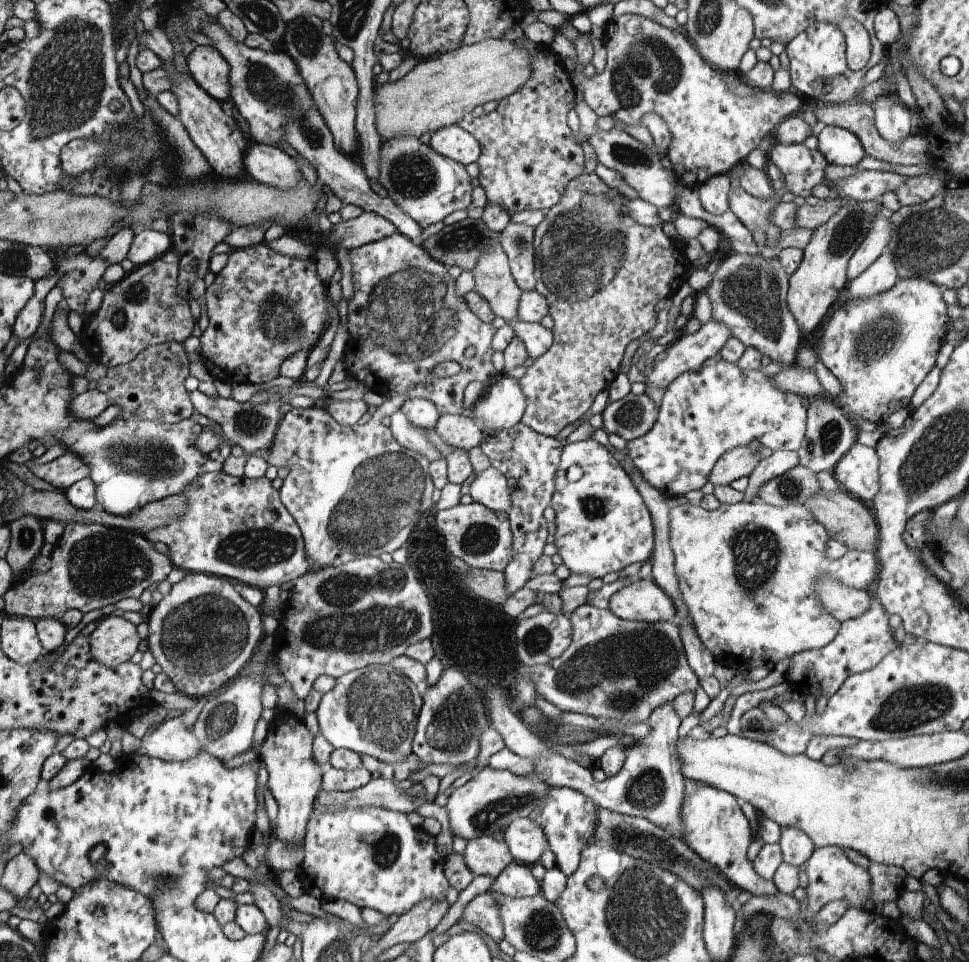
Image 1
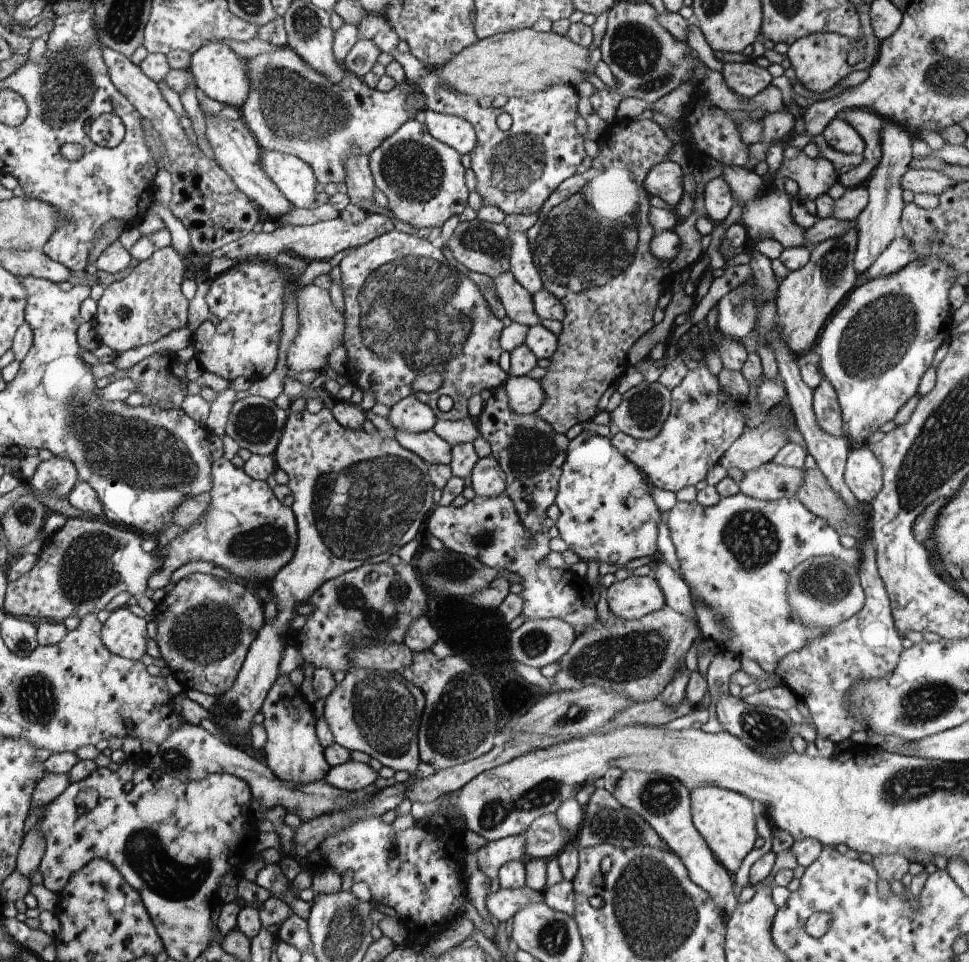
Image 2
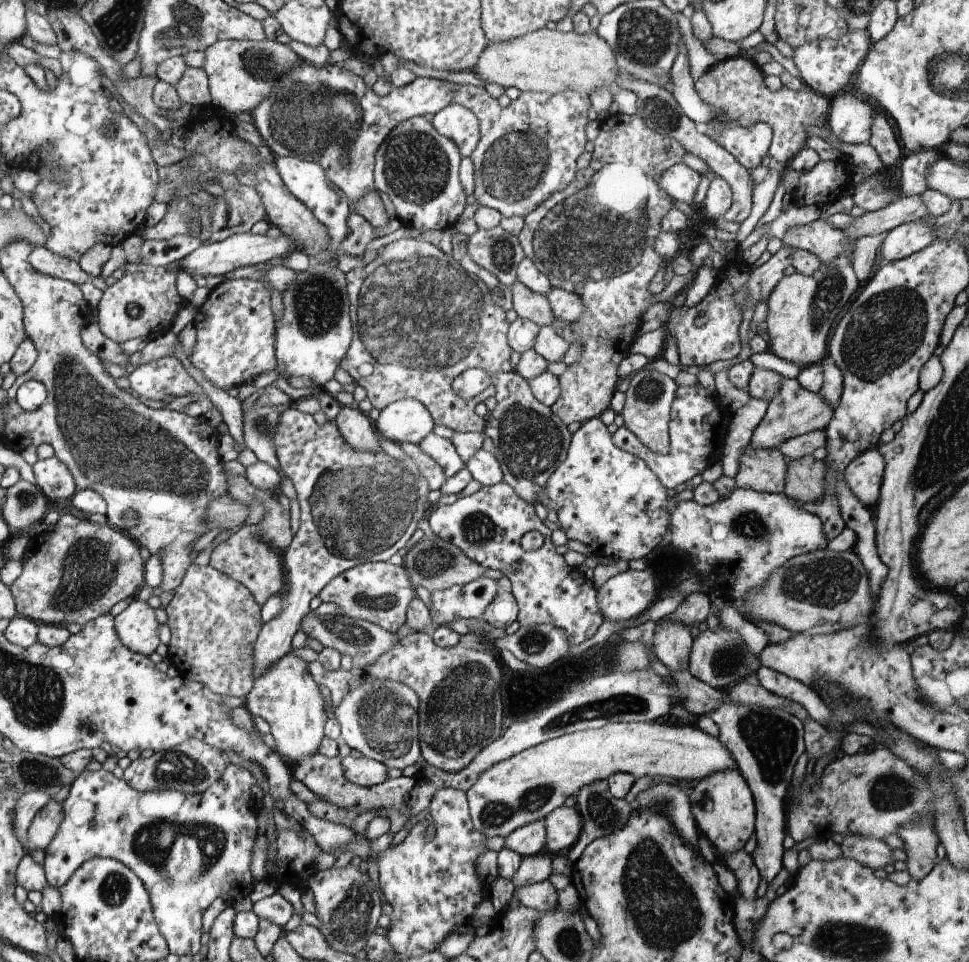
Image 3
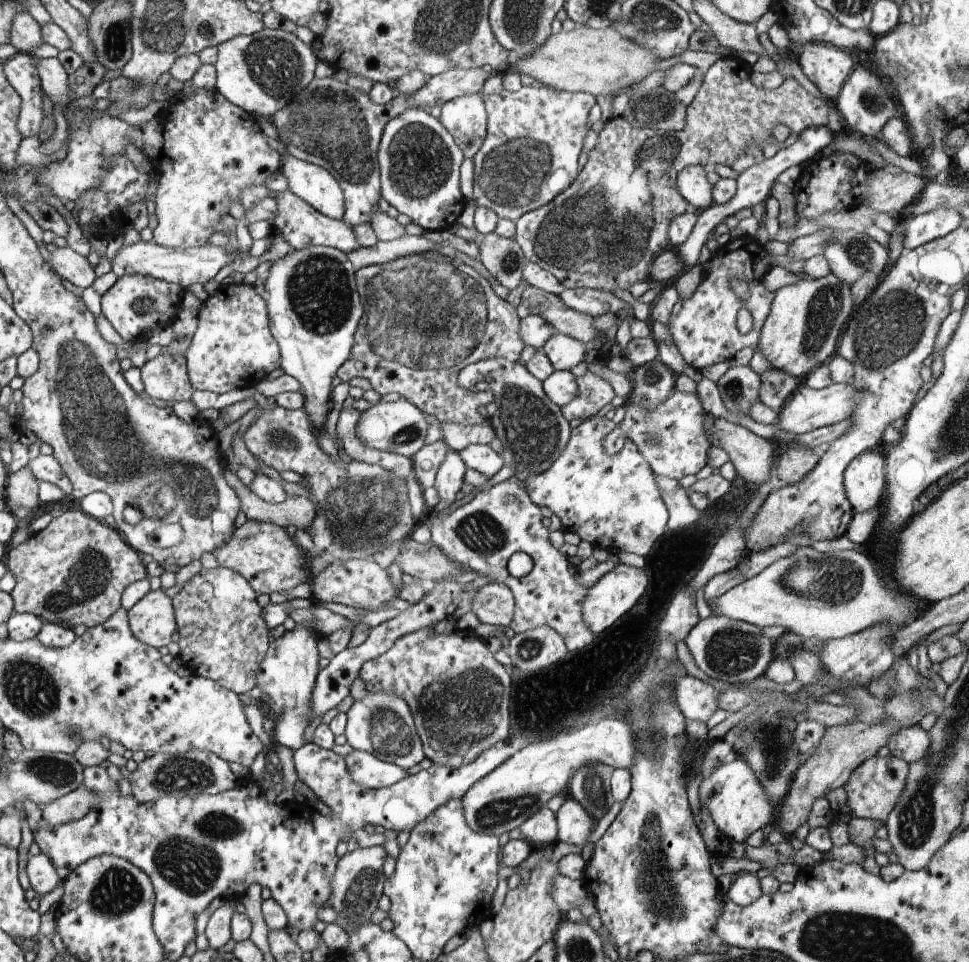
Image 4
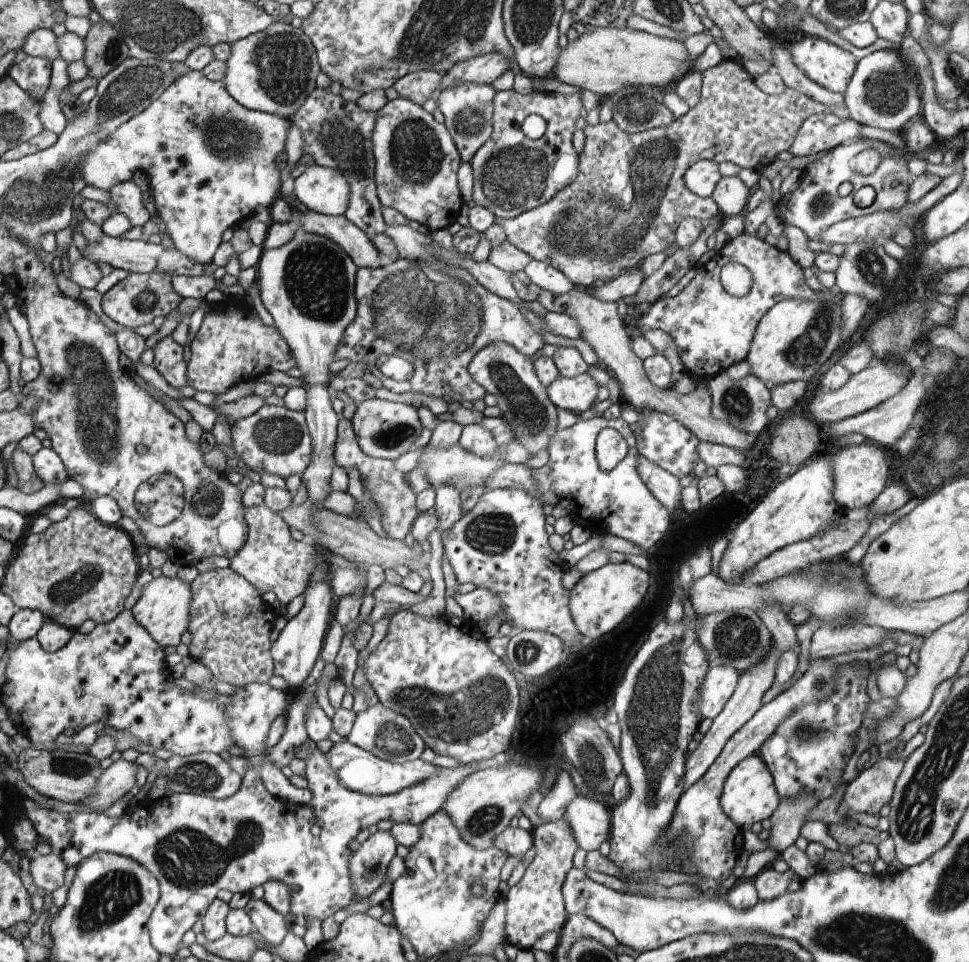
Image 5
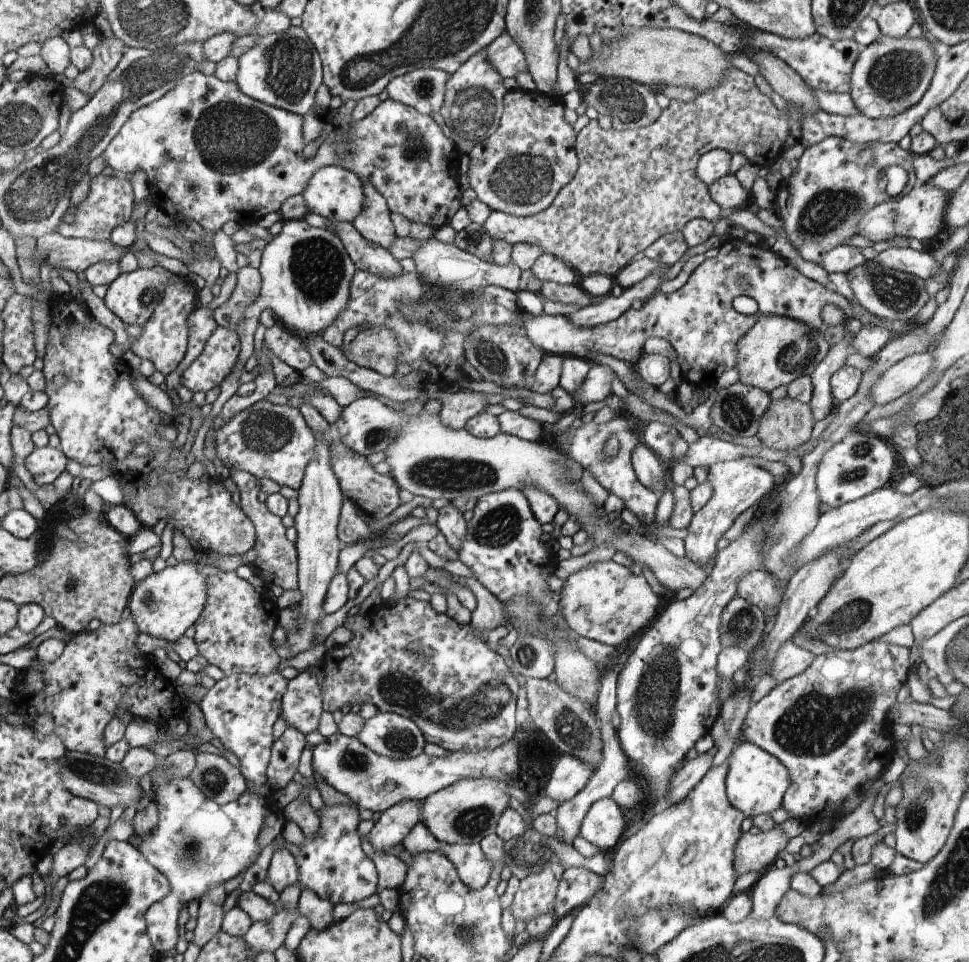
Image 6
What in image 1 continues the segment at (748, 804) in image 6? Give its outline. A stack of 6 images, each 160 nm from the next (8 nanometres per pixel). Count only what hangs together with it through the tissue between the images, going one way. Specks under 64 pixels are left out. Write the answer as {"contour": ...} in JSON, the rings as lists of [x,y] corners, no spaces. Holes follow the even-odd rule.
{"contour":[[[685,778],[680,816],[684,822],[683,842],[695,854],[718,869],[732,887],[748,891],[754,897],[774,895],[778,892],[773,880],[764,880],[756,875],[747,858],[748,847],[753,842],[752,828],[736,797],[708,784]]]}

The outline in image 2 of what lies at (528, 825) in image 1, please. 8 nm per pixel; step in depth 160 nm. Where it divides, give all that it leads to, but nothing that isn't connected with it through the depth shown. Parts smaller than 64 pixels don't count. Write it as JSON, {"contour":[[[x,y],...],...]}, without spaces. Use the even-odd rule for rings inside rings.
{"contour":[[[548,814],[536,818],[521,833],[524,838],[524,855],[526,859],[550,859],[563,852],[564,844],[568,842],[566,832],[562,832],[556,814]]]}

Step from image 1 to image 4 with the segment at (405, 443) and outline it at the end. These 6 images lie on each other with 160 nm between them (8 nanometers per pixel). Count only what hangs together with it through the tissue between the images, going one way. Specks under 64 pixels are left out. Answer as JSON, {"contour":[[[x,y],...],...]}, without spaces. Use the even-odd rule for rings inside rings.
{"contour":[[[449,448],[443,463],[437,470],[433,484],[438,491],[440,501],[442,500],[442,502],[449,505],[456,502],[456,496],[458,496],[458,492],[462,488],[467,469],[460,455]]]}

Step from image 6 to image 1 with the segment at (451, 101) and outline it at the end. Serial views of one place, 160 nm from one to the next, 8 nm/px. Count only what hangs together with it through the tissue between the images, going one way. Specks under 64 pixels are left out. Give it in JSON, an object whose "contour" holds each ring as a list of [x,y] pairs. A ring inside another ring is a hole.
{"contour":[[[459,124],[442,128],[431,136],[429,146],[440,156],[468,165],[477,162],[481,156],[479,141],[470,132],[463,130]]]}

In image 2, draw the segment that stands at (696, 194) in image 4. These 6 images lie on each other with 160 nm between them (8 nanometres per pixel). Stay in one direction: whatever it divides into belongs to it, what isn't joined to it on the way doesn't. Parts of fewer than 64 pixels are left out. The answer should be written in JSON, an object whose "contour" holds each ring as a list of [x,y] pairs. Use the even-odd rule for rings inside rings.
{"contour":[[[672,161],[652,166],[644,178],[644,190],[649,195],[662,199],[673,210],[678,207],[685,194],[684,187],[683,169]]]}

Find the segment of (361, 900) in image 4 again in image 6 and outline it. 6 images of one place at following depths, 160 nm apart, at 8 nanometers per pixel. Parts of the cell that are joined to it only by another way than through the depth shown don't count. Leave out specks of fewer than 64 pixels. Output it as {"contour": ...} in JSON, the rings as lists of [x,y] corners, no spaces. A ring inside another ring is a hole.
{"contour":[[[404,800],[385,811],[380,820],[368,834],[372,848],[380,854],[389,854],[396,844],[403,843],[404,838],[420,821],[418,807],[421,802]]]}

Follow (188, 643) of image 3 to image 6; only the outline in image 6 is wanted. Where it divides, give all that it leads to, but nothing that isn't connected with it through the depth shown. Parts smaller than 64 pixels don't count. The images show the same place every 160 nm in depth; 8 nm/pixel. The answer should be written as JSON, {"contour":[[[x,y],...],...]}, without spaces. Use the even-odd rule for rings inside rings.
{"contour":[[[218,572],[207,577],[207,607],[194,624],[198,654],[215,665],[224,676],[260,675],[276,672],[280,656],[272,648],[272,632],[277,628],[280,608],[270,598],[258,594],[250,582],[242,580],[236,572]]]}

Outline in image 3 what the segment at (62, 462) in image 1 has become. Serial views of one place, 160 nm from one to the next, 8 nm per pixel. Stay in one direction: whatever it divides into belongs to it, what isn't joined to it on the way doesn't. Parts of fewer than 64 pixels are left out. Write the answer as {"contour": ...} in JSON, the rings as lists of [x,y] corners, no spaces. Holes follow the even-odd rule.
{"contour":[[[56,457],[38,460],[33,466],[36,483],[48,500],[71,498],[77,491],[74,478],[68,468]]]}

